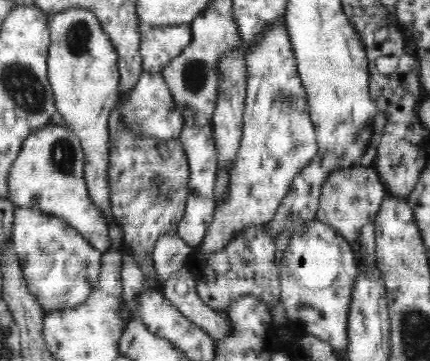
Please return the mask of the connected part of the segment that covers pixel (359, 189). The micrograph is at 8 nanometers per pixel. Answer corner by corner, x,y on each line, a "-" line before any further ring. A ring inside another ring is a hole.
357,163
344,170
332,170
326,182
322,184
315,218
334,227
352,245
358,272
376,266
374,218
386,197
386,187
373,166
362,167

